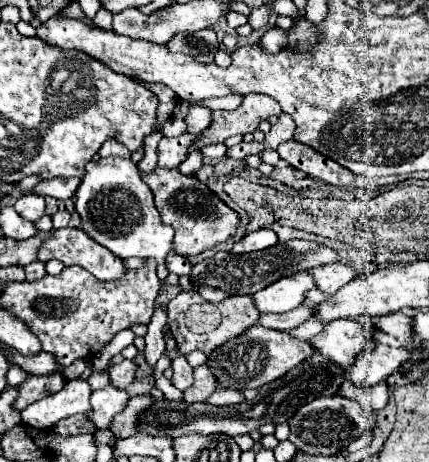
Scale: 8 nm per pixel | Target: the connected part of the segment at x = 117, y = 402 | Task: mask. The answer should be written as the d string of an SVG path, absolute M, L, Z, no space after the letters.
M111 385L97 389L91 393L91 409L93 415L89 417L91 423L95 423L95 429L105 429L111 423L111 417L115 417L119 411L125 409L129 397L123 389L113 389Z

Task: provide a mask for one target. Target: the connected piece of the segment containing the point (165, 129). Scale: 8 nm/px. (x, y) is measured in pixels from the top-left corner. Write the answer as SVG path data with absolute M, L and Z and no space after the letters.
M170 118L161 129L161 133L165 137L175 137L184 134L187 125L184 120Z

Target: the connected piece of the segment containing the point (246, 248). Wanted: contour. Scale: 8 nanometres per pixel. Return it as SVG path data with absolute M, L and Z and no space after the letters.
M261 229L247 233L241 241L235 243L233 253L251 253L251 251L261 251L267 247L273 247L277 243L277 235L271 229Z

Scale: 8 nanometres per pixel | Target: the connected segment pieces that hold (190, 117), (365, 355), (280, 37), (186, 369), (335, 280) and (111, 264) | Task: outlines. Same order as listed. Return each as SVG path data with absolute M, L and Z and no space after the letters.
M189 105L189 113L185 117L189 125L189 133L201 133L203 129L207 129L211 123L211 113L213 111L203 105Z
M375 345L371 349L363 349L355 363L343 369L343 375L357 387L373 387L397 371L407 359L411 357L403 347L395 349L387 345Z
M279 27L267 31L267 33L263 35L263 39L261 39L261 49L269 51L269 53L281 51L281 49L287 45L287 33L289 33L287 29L279 29Z
M177 357L177 359L171 363L171 367L173 367L173 379L171 379L171 383L173 383L179 391L185 391L185 389L193 383L193 369L191 369L191 365L187 363L185 357Z
M329 263L329 265L319 265L315 269L309 269L309 275L315 279L315 285L321 293L333 295L341 285L353 281L359 273L347 265L341 263Z
M71 227L53 229L53 233L39 247L37 259L43 263L59 259L65 265L79 265L103 281L117 279L121 273L125 273L119 257L113 257L109 249L93 241L83 229Z

